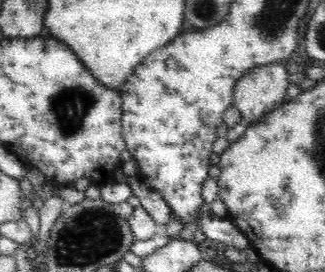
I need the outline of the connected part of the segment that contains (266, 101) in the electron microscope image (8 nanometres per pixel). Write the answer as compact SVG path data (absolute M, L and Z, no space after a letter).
M285 63L251 69L235 83L233 105L248 125L257 123L285 103L285 93L291 84Z

